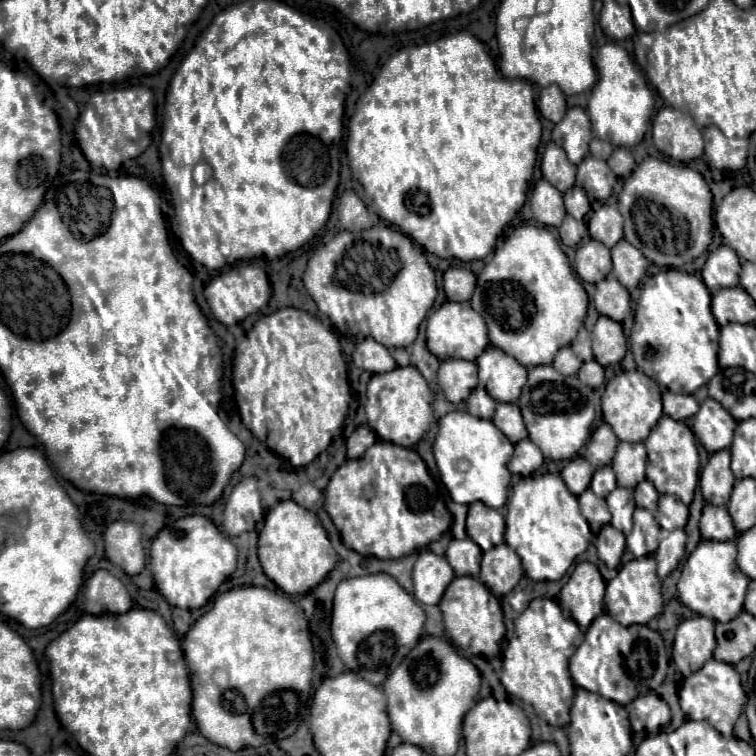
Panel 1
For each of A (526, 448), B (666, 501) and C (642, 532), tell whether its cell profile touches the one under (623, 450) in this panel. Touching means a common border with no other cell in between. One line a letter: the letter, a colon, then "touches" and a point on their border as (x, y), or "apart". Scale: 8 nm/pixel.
A: apart
B: apart
C: apart

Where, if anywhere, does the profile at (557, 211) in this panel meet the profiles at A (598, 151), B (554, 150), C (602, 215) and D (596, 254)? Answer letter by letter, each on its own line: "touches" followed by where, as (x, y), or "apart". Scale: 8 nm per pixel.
A: apart
B: touches (551, 184)
C: apart
D: apart

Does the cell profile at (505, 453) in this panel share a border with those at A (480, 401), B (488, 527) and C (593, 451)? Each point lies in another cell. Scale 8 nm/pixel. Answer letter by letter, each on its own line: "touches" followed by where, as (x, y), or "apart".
A: touches (477, 416)
B: touches (485, 505)
C: apart

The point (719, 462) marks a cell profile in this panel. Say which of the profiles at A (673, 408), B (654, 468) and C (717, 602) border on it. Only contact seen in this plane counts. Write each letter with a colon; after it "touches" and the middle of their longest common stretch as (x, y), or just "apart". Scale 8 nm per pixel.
A: apart
B: touches (699, 476)
C: apart

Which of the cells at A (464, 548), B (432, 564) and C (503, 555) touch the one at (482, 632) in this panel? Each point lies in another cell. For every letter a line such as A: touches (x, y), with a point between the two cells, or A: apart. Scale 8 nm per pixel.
A: touches (467, 575)
B: touches (445, 590)
C: touches (488, 588)

